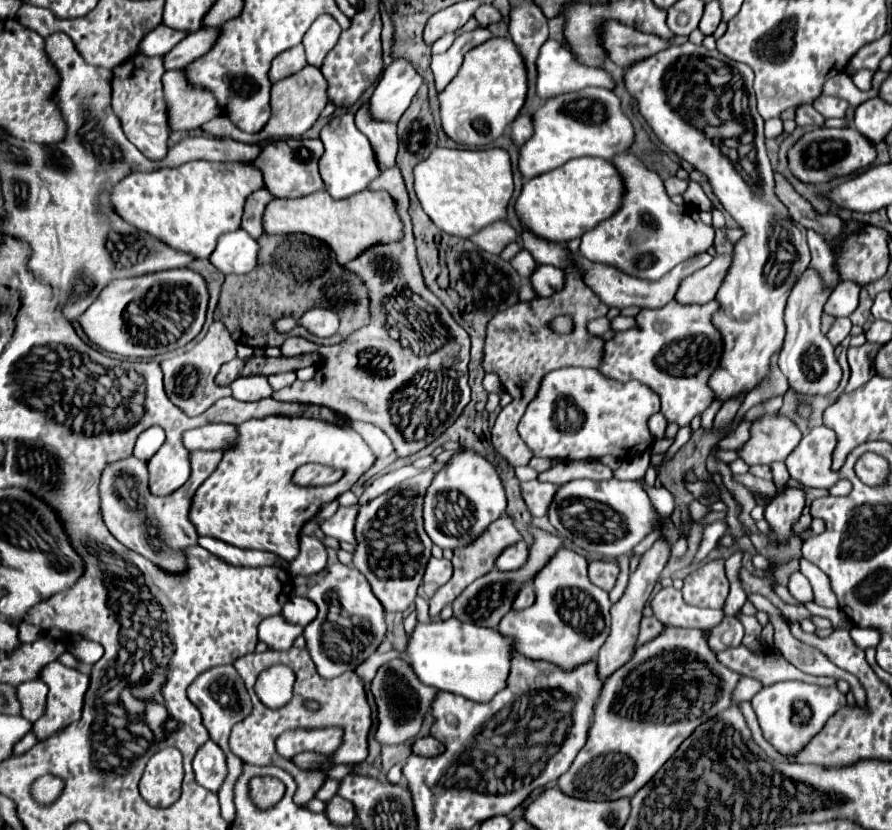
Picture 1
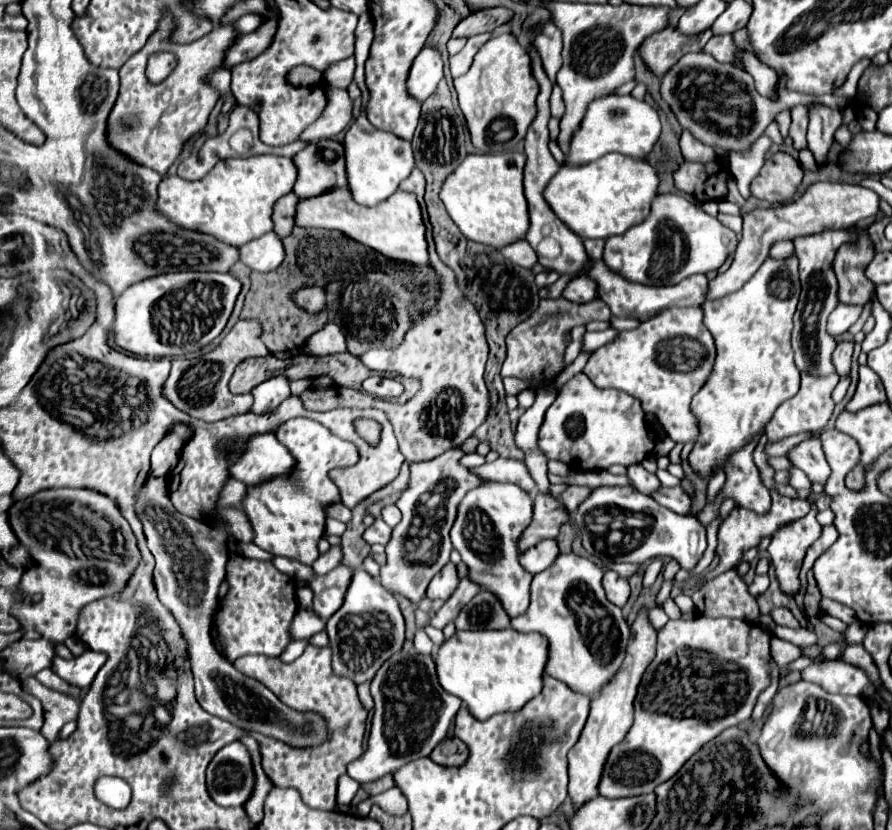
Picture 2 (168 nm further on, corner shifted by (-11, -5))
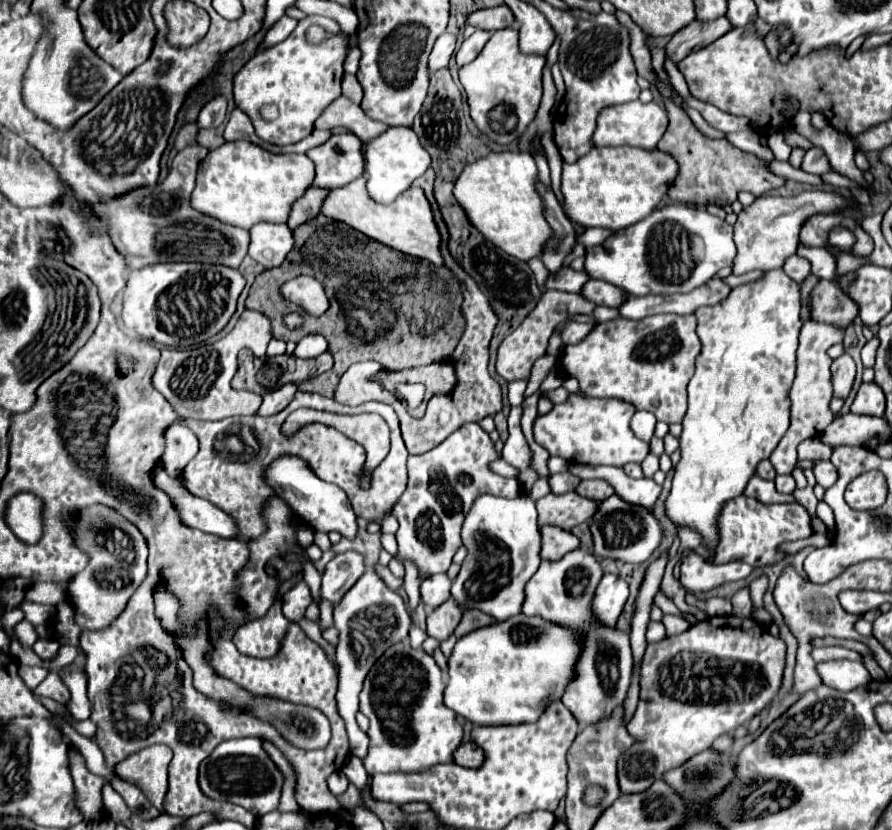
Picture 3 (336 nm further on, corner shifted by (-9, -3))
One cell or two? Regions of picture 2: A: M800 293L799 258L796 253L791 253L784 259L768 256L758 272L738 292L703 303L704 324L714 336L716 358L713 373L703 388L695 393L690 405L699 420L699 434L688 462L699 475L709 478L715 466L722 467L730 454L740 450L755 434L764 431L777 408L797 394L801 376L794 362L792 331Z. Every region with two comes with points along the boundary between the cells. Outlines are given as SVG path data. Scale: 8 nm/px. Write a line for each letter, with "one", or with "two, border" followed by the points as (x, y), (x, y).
A: one

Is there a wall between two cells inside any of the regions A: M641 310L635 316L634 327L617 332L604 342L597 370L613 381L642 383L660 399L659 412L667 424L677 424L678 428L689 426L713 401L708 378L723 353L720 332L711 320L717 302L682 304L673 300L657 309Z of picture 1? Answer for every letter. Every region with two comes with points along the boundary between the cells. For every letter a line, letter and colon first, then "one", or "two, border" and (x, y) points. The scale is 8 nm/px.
A: one

